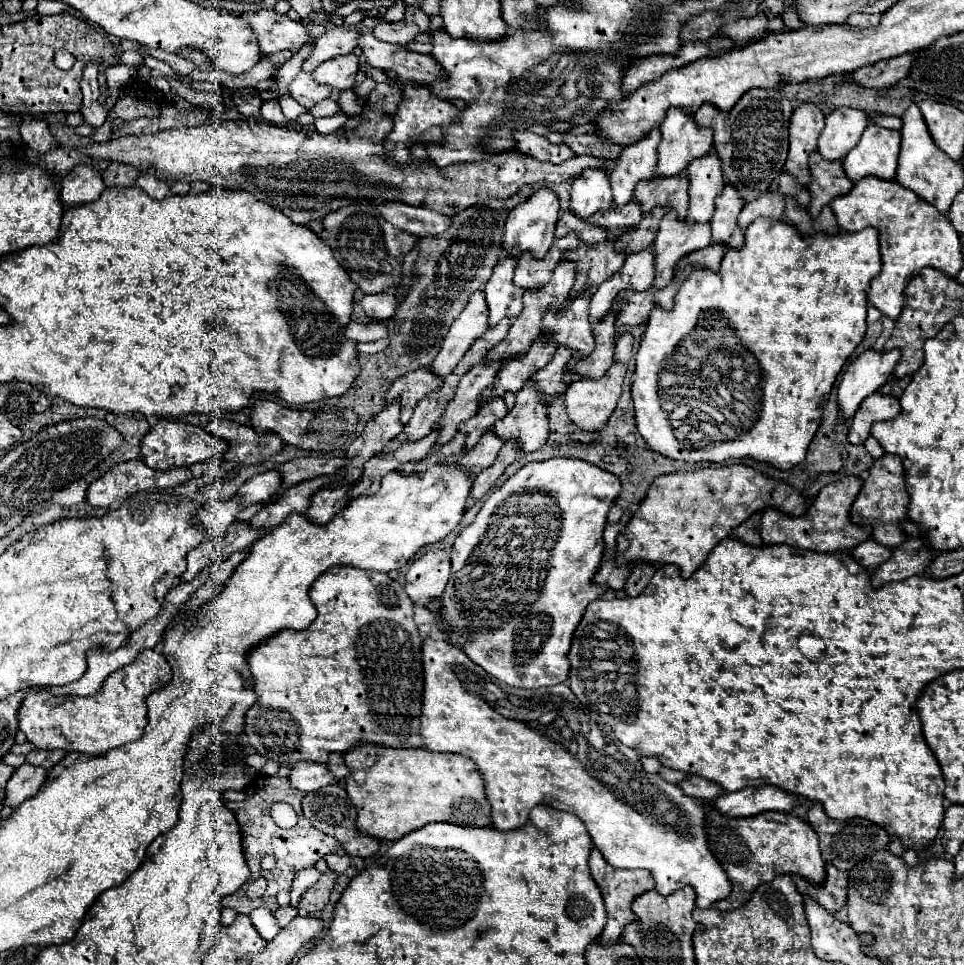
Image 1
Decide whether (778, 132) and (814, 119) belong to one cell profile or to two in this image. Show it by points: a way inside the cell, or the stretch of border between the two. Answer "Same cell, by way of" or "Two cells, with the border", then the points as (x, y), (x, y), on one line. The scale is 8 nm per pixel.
Two cells, with the border (783, 172), (783, 168), (789, 151), (788, 127), (790, 126), (790, 117), (792, 117), (793, 110)

